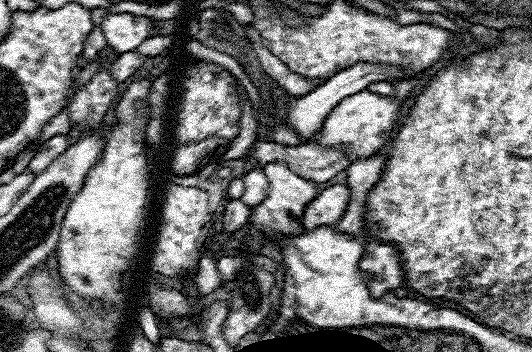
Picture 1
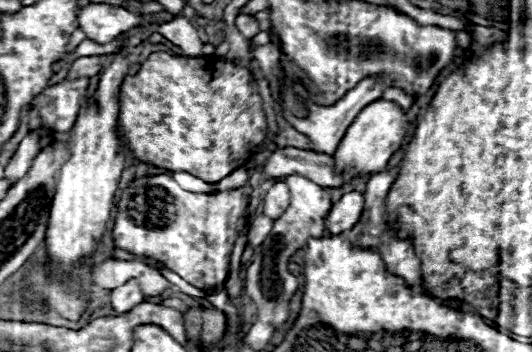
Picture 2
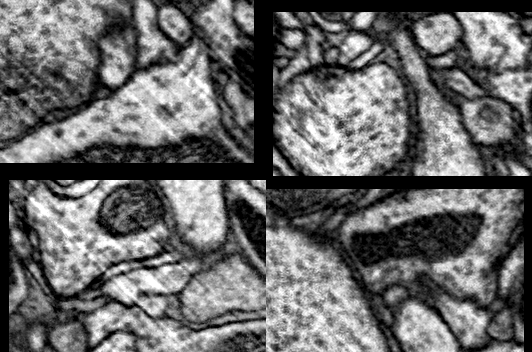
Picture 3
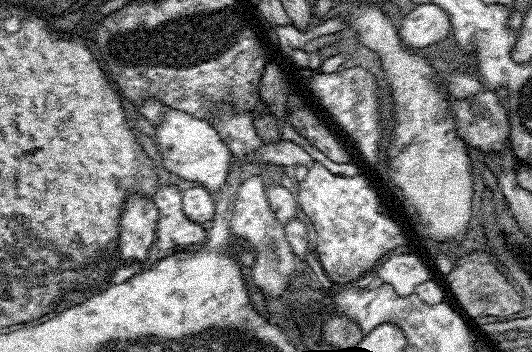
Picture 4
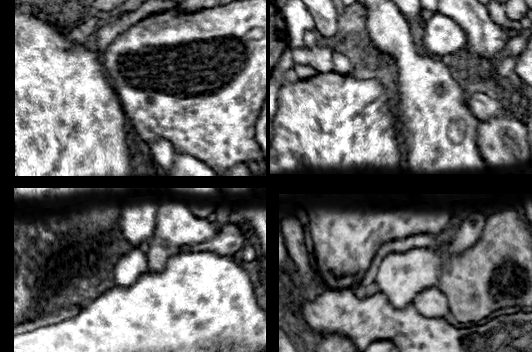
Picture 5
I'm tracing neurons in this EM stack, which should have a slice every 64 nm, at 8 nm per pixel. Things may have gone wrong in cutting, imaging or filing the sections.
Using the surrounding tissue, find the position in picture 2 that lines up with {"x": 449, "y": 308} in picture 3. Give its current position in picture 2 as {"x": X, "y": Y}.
{"x": 339, "y": 119}

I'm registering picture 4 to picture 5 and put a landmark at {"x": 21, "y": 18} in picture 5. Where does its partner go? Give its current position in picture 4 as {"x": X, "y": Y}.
{"x": 14, "y": 4}

